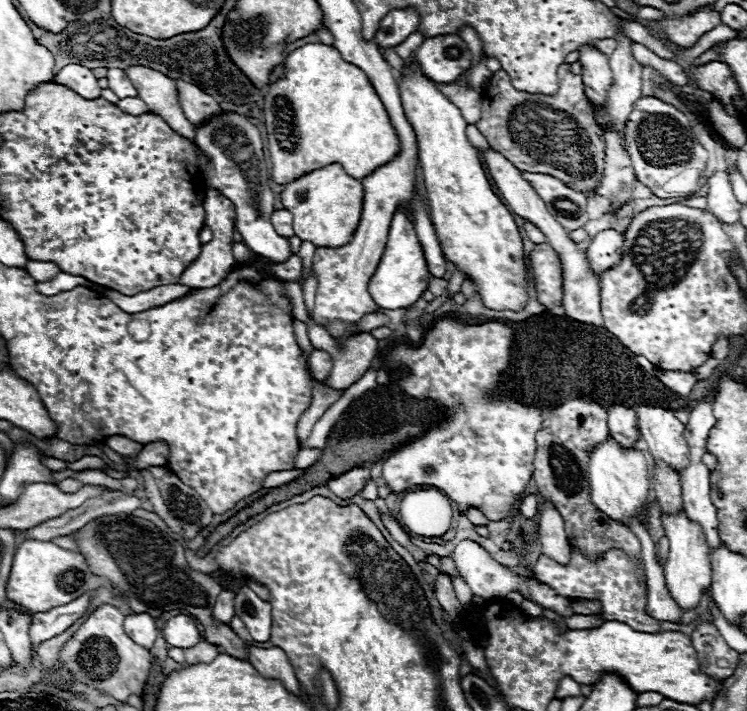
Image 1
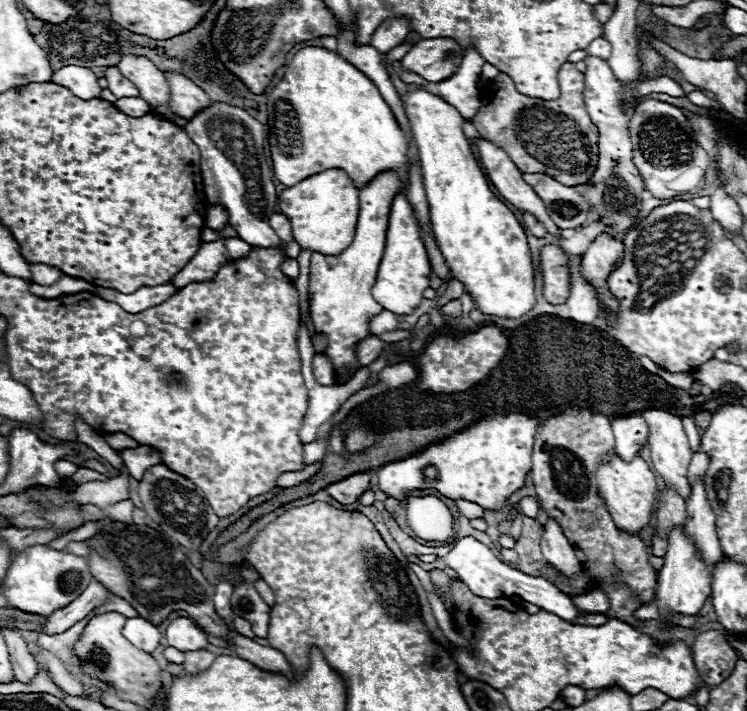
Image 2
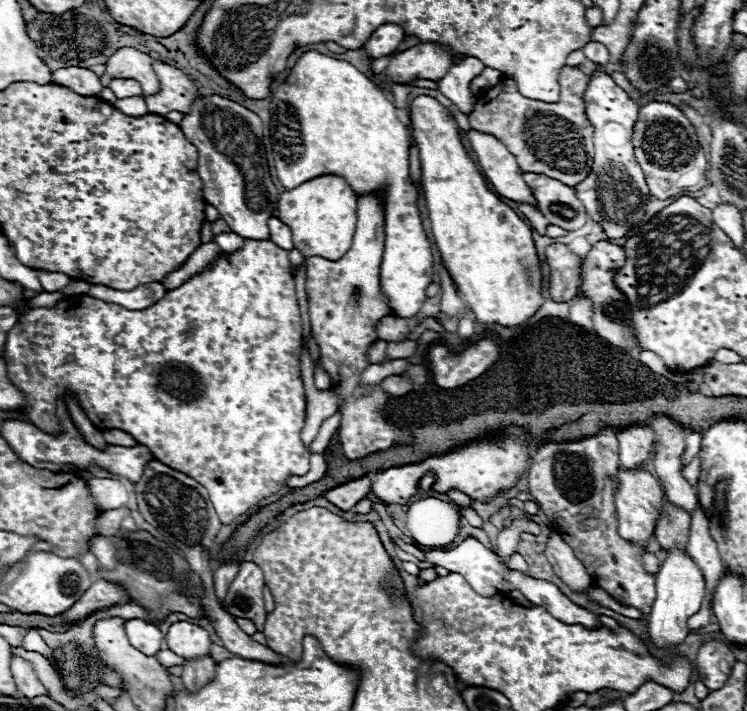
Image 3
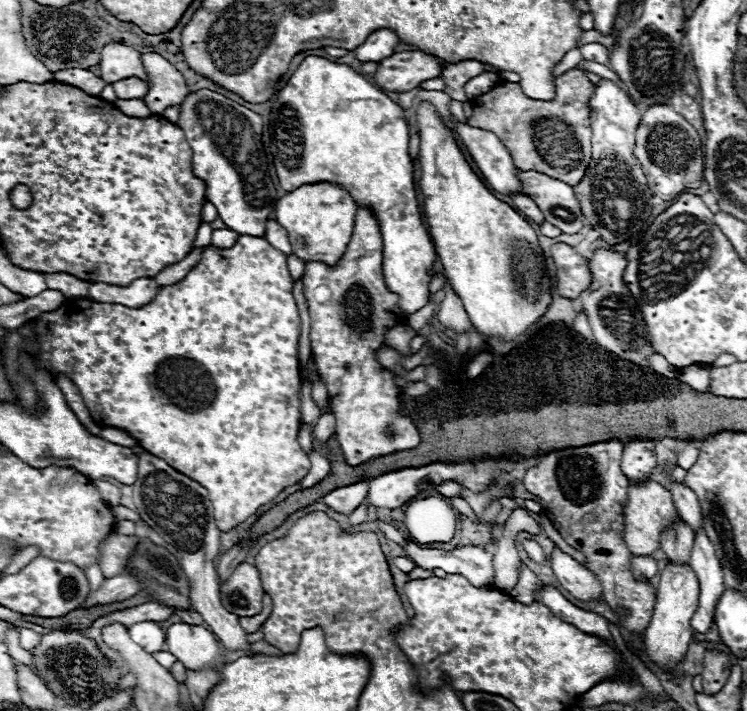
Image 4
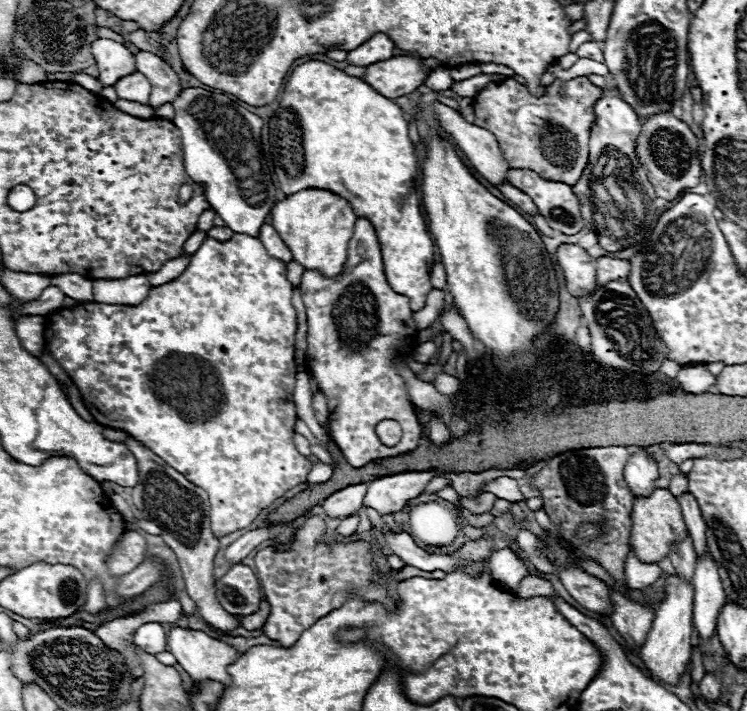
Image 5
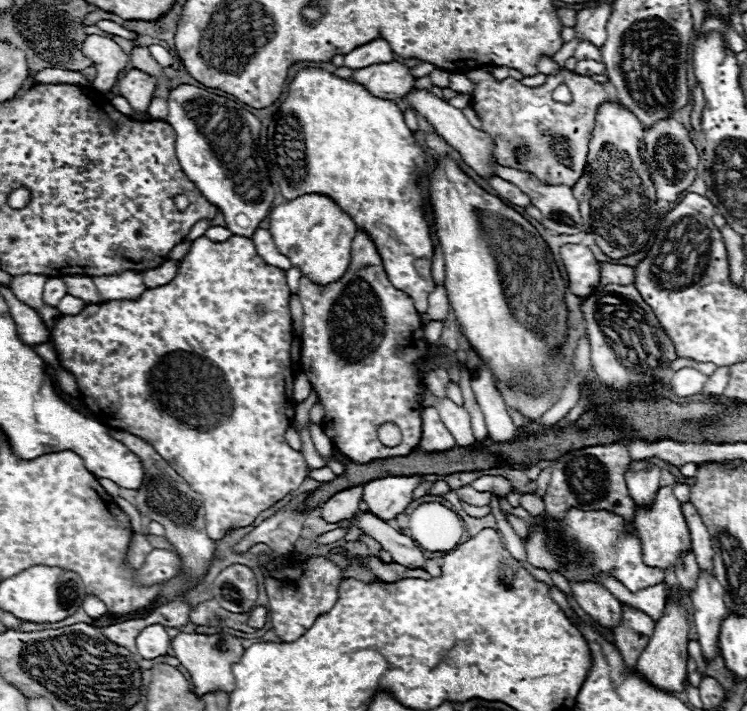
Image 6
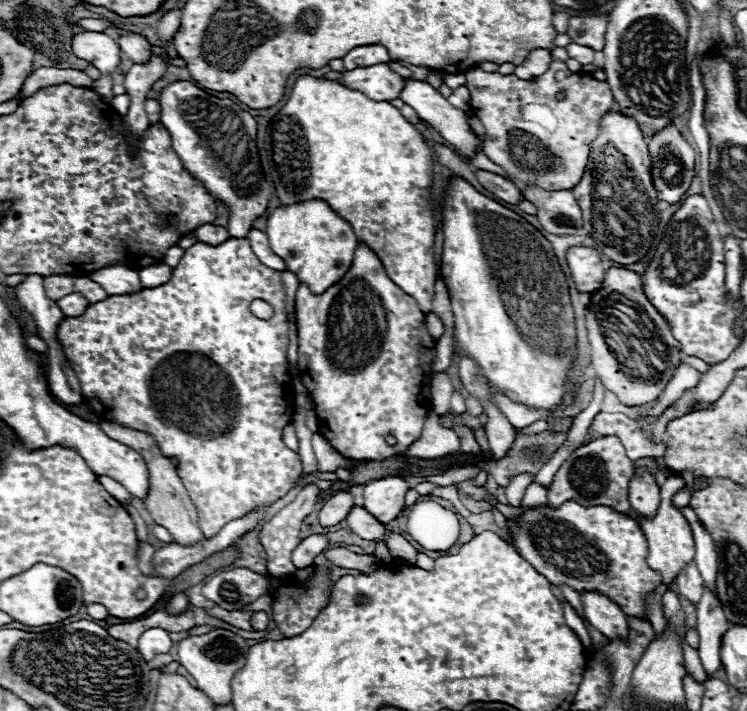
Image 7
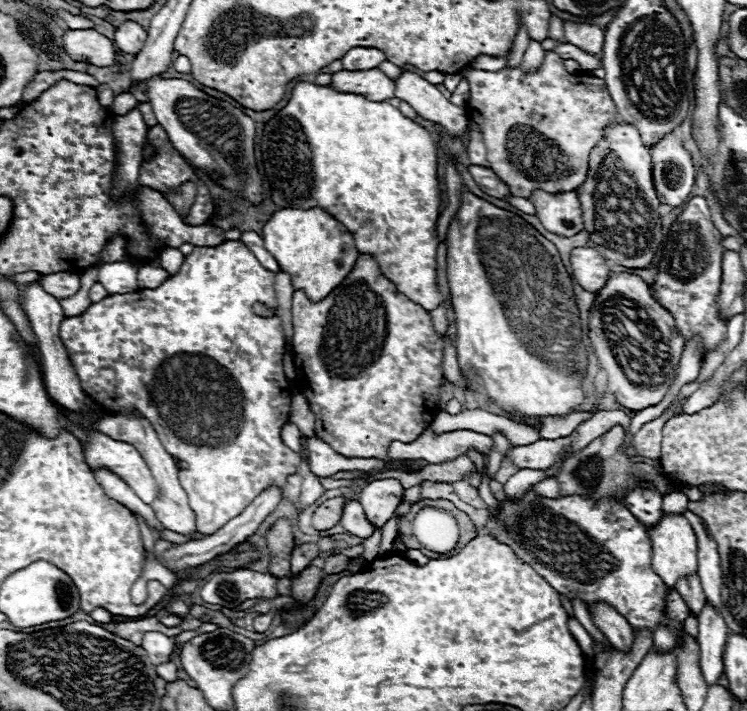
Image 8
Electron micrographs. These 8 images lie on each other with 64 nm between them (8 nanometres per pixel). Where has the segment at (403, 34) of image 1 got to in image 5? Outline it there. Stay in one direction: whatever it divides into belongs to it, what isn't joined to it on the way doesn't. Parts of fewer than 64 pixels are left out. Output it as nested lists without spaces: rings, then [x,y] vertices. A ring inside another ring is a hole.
[[[376,34],[356,50],[350,50],[346,60],[352,66],[370,66],[374,62],[382,62],[392,56],[394,56],[394,42],[386,34]]]

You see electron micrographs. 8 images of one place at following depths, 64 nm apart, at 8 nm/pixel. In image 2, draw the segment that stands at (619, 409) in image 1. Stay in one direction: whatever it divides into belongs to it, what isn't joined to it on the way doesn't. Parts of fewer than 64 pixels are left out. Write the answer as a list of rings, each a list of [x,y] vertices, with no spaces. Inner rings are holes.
[[[638,414],[614,418],[612,432],[616,438],[616,454],[620,458],[626,458],[626,462],[630,462],[630,458],[636,458],[648,442],[648,426]]]

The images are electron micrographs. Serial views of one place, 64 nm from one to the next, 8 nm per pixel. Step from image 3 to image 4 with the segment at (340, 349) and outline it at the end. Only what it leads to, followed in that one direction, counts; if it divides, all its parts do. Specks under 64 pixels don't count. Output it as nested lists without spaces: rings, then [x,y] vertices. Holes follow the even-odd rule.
[[[358,208],[356,212],[356,224],[352,240],[346,248],[344,258],[338,262],[336,268],[330,268],[322,262],[308,262],[302,276],[304,294],[308,302],[310,312],[310,346],[312,356],[316,364],[316,372],[326,382],[328,398],[330,398],[330,410],[336,418],[336,440],[344,452],[346,462],[350,466],[360,466],[362,462],[368,462],[370,458],[382,456],[382,454],[394,454],[394,450],[412,450],[420,442],[420,434],[414,426],[414,422],[402,414],[402,402],[400,402],[400,390],[394,382],[394,374],[384,370],[382,364],[376,360],[376,350],[380,350],[386,344],[386,332],[394,328],[396,324],[406,320],[406,314],[400,310],[398,296],[388,290],[382,274],[382,236],[378,228],[378,220],[368,208]],[[392,424],[396,428],[394,438],[390,440],[384,434],[384,428]]]

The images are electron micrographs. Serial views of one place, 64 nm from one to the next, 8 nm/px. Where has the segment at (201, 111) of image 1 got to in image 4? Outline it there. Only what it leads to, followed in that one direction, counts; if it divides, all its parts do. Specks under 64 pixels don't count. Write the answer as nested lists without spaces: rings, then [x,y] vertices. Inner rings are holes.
[[[154,52],[142,54],[142,64],[146,66],[146,74],[150,78],[150,90],[144,102],[152,114],[162,114],[166,106],[180,106],[182,100],[190,94],[184,76]]]

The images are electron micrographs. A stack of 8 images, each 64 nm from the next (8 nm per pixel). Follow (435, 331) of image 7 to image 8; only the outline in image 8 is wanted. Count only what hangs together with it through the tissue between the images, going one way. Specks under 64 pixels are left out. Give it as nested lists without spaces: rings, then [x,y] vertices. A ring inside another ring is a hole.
[[[440,306],[440,308],[432,310],[432,312],[430,312],[430,316],[432,316],[432,322],[434,322],[434,328],[436,328],[436,332],[444,334],[444,332],[446,332],[446,328],[448,328],[448,318],[446,318],[446,310],[444,310],[444,308]]]

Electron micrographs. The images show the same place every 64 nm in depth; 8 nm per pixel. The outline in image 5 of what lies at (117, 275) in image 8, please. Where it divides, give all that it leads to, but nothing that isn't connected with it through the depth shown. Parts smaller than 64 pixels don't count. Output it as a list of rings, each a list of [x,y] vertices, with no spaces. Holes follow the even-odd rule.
[[[130,276],[114,282],[92,280],[94,302],[102,304],[140,304],[152,288],[146,276]]]

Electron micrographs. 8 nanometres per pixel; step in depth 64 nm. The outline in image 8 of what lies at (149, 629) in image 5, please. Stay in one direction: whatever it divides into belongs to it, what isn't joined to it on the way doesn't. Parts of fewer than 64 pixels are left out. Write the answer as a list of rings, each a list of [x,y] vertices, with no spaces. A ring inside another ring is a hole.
[[[146,632],[142,640],[142,648],[148,652],[148,658],[152,660],[154,666],[170,662],[172,652],[174,652],[174,642],[172,638],[160,634],[160,632]]]

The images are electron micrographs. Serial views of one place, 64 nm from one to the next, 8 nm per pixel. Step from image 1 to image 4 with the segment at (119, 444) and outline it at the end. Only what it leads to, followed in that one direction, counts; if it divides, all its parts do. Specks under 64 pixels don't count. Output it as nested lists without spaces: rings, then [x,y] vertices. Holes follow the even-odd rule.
[[[102,428],[100,436],[102,436],[104,440],[108,440],[108,442],[120,444],[120,446],[134,446],[134,444],[136,444],[136,440],[134,440],[128,432],[118,430],[118,428]]]

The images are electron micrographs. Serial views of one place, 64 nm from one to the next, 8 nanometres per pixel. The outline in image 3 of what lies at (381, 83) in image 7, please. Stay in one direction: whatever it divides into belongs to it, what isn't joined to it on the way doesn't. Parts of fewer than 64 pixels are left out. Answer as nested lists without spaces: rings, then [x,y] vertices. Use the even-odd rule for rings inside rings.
[[[418,44],[410,50],[394,54],[384,76],[388,82],[410,86],[414,80],[440,80],[458,58],[444,52],[440,46]]]

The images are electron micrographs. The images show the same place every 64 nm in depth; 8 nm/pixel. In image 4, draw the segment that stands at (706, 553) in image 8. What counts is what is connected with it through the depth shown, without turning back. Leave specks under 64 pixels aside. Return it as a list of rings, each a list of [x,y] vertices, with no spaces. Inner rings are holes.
[[[670,484],[668,490],[672,494],[672,500],[674,500],[682,520],[694,532],[698,532],[702,526],[702,510],[700,510],[700,502],[698,502],[696,494],[688,486],[682,486],[682,484]]]

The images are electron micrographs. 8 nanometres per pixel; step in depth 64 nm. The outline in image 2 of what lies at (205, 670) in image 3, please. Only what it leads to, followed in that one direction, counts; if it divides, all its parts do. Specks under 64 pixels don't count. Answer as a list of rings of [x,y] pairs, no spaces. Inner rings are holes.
[[[198,650],[198,652],[186,652],[186,660],[184,660],[184,674],[192,676],[192,674],[200,674],[202,670],[208,670],[212,666],[212,662],[216,660],[216,656],[208,650]]]

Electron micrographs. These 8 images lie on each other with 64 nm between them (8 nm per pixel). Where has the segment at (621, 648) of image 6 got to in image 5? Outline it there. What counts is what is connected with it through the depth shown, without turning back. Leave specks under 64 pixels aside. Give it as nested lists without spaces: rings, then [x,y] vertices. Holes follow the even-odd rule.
[[[610,590],[610,598],[614,602],[614,616],[612,616],[614,628],[624,638],[626,650],[638,654],[642,644],[646,642],[646,634],[650,632],[654,610],[628,600],[622,592],[616,590]]]

